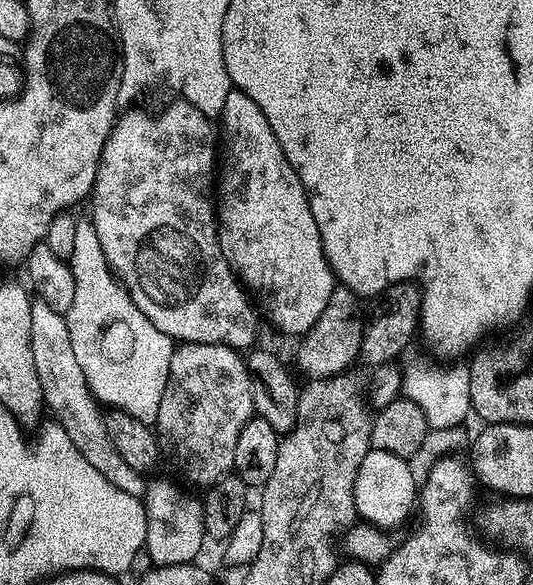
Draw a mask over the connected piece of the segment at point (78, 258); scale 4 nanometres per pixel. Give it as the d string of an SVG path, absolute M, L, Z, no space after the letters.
M78 219L75 226L75 250L71 250L68 263L75 274L75 302L71 302L71 310L67 313L71 347L76 361L82 366L91 392L102 403L109 402L112 409L131 414L131 418L144 424L156 425L159 402L163 398L169 377L174 340L149 321L147 314L143 314L143 310L135 306L127 289L113 275L103 254L103 246L99 246L92 219Z

